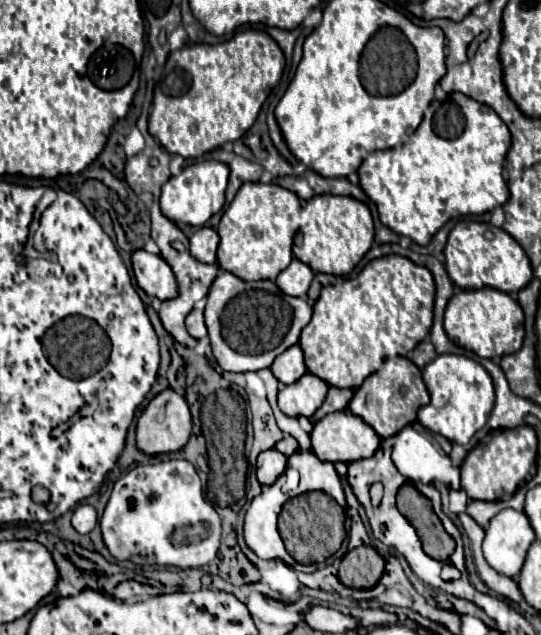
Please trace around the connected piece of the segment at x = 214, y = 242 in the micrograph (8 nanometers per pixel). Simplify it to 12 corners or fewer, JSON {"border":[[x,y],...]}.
{"border":[[200,227],[190,237],[190,253],[200,263],[216,263],[218,233]]}

